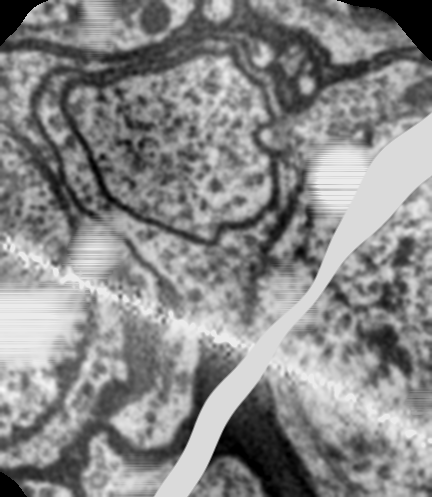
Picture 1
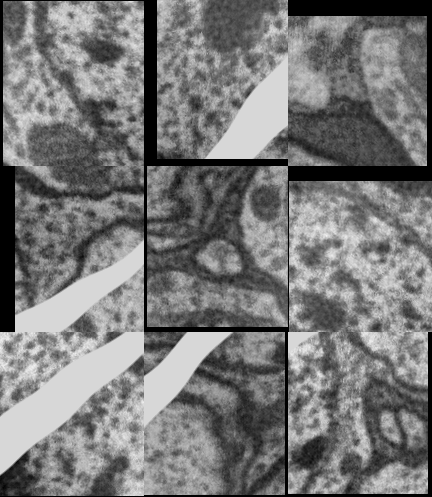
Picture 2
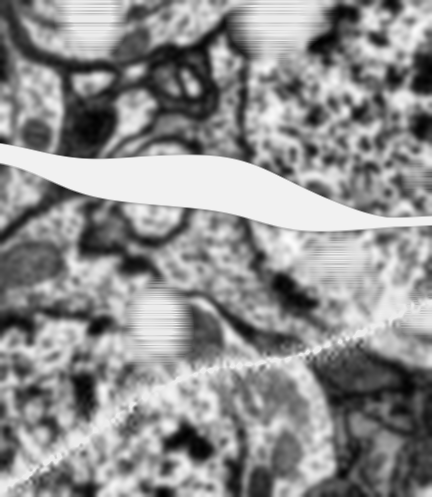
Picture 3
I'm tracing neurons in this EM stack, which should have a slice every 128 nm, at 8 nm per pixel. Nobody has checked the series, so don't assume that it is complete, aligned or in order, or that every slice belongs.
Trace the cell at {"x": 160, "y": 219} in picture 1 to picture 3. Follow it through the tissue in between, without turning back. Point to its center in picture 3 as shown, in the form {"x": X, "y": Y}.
{"x": 154, "y": 212}

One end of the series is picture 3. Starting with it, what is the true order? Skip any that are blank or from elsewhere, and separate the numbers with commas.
3, 2, 1

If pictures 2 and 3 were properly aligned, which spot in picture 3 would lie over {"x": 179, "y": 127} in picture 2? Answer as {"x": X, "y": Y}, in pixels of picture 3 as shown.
{"x": 97, "y": 369}

